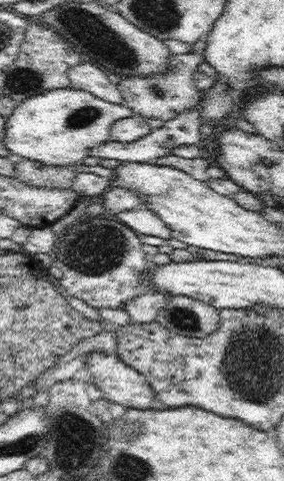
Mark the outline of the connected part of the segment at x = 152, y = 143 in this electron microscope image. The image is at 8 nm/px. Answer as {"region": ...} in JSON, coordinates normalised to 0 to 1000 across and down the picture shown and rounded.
{"region":[[[697,220],[676,222],[673,227],[651,229],[634,235],[620,245],[606,249],[588,249],[577,262],[549,268],[532,268],[532,272],[493,291],[479,295],[458,295],[458,299],[433,299],[430,295],[373,295],[359,304],[338,304],[324,308],[317,318],[324,324],[349,324],[352,328],[401,328],[401,333],[423,333],[423,337],[511,337],[521,339],[535,333],[563,328],[563,324],[609,320],[613,308],[634,304],[648,310],[669,301],[704,301],[704,231],[697,231]]]}

